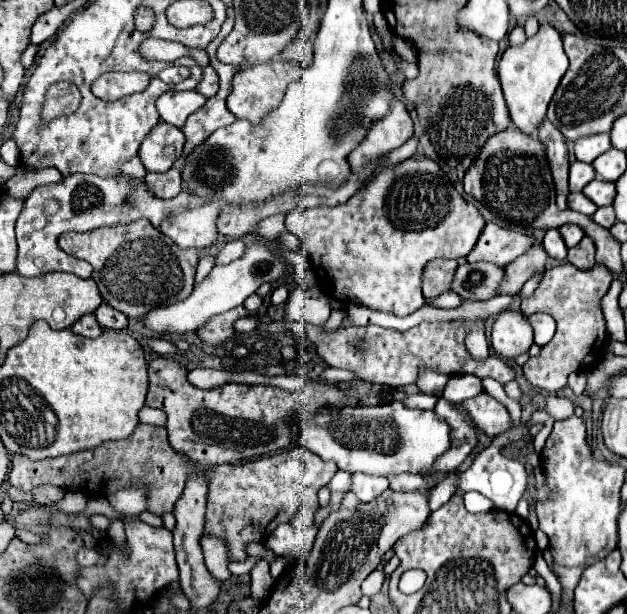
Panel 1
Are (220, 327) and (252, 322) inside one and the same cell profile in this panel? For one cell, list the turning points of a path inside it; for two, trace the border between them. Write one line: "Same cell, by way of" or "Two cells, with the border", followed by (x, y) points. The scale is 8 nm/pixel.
Two cells, with the border (237, 335), (234, 327), (235, 322), (237, 320), (246, 318), (250, 315)

